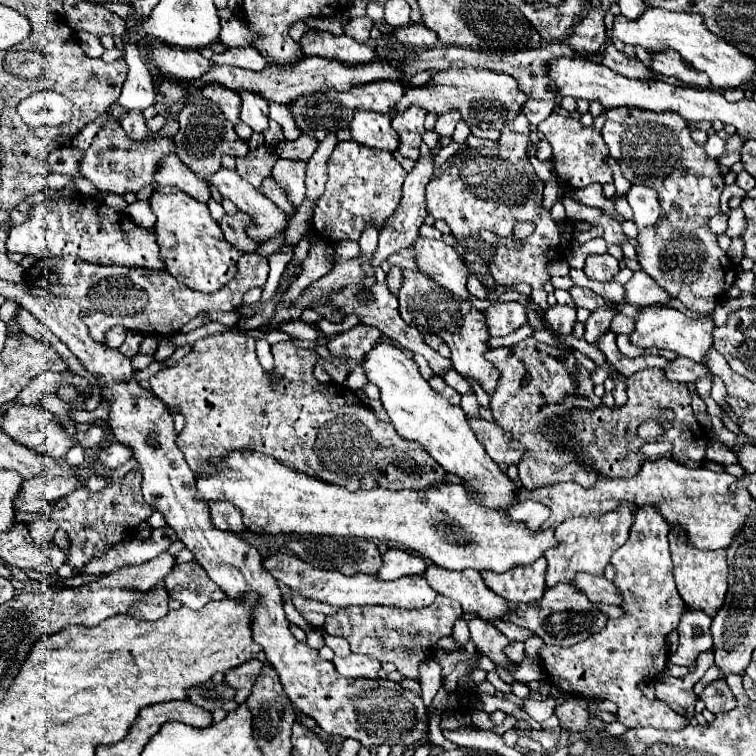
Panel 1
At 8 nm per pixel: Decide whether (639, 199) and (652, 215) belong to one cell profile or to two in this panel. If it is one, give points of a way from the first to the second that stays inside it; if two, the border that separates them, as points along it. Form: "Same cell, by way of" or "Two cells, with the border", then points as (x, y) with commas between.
Same cell, by way of (643, 209)

